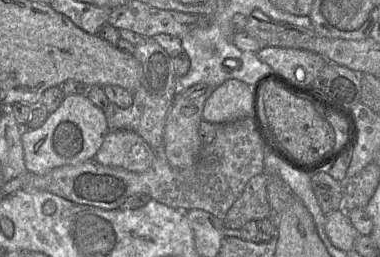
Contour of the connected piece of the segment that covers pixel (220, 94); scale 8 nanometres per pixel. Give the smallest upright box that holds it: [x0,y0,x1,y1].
[202,79,252,125]

